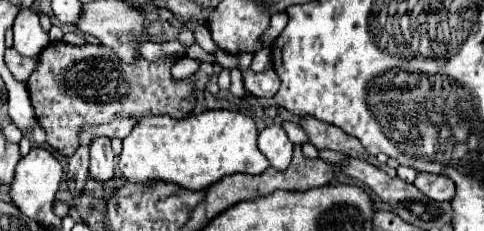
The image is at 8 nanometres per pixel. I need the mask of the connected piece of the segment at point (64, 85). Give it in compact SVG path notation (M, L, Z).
M52 41L40 51L40 59L36 69L28 79L28 93L32 107L36 111L38 123L46 131L46 141L50 147L58 149L62 155L72 155L78 149L80 129L84 125L102 125L120 117L148 117L148 115L170 115L170 117L186 117L194 107L192 95L192 77L174 81L170 75L170 61L150 63L146 59L138 59L134 65L120 65L116 55L108 51L104 45L68 45L64 41Z

